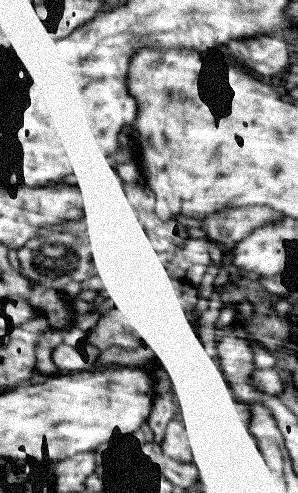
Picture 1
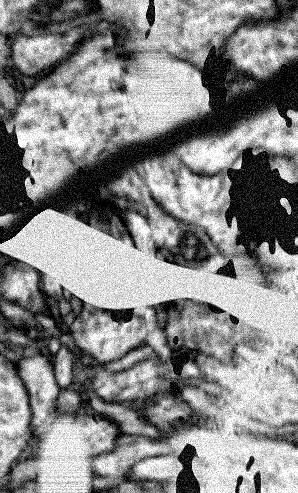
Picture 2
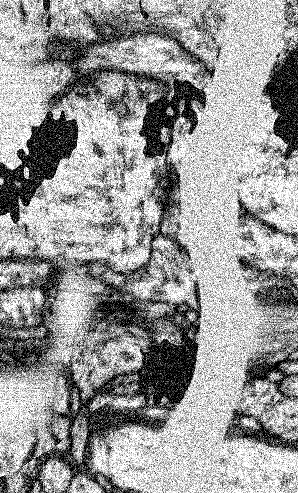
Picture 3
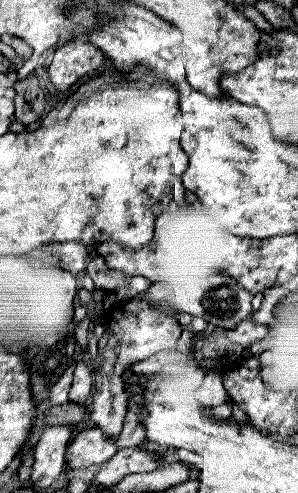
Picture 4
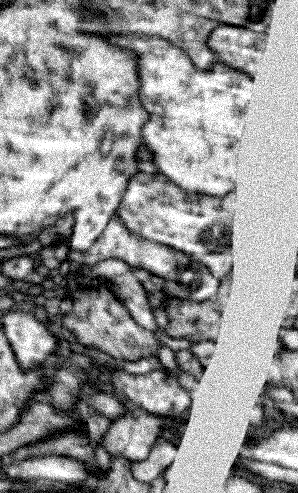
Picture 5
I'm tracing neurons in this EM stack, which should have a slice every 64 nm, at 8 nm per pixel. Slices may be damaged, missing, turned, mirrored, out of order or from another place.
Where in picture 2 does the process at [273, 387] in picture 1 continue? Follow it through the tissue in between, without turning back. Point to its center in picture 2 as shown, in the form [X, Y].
[69, 401]

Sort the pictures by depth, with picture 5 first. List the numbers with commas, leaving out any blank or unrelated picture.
5, 2, 3, 4, 1

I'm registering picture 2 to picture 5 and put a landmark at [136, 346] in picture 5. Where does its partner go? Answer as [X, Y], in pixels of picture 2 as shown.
[126, 339]

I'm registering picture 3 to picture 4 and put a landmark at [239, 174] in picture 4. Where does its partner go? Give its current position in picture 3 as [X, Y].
[275, 159]

